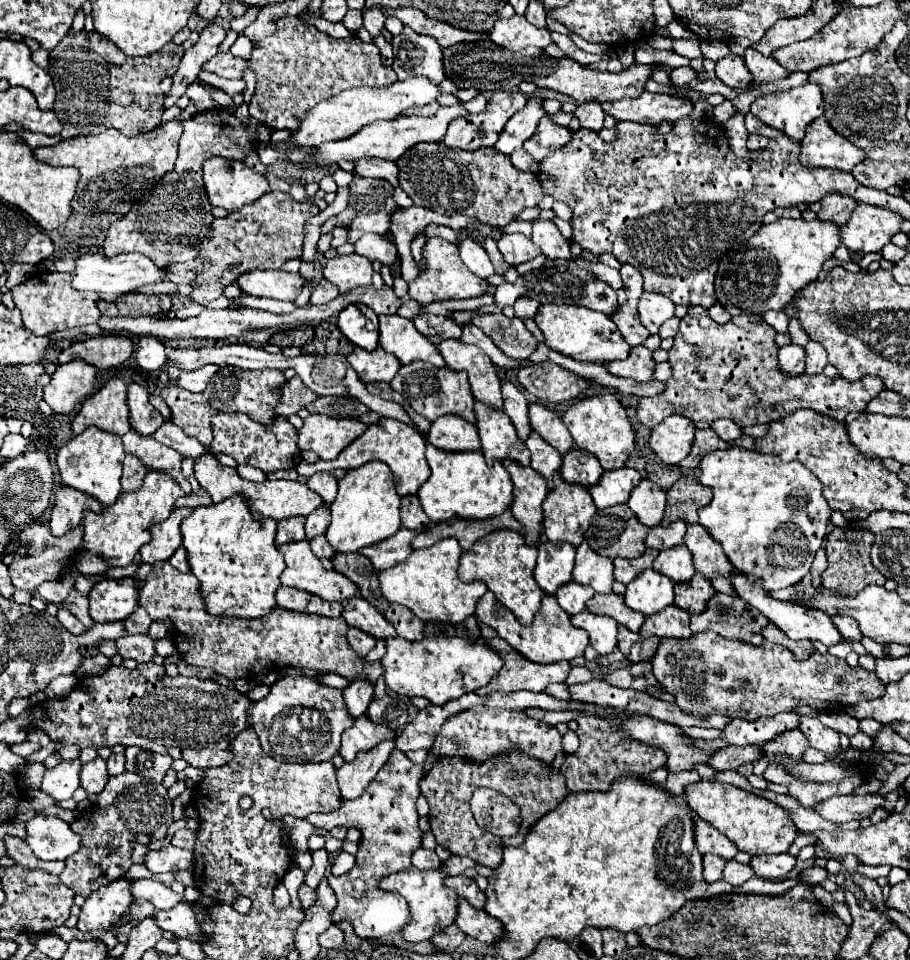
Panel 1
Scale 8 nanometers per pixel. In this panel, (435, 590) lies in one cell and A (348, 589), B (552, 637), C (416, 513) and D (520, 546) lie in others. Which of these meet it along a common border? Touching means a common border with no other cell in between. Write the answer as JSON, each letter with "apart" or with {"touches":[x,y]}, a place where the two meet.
{"A":"apart","B":{"touches":[478,600]},"C":"apart","D":{"touches":[472,580]}}

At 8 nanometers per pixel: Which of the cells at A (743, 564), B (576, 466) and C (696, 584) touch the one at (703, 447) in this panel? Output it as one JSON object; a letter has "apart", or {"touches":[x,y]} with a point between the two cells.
{"A":{"touches":[712,452]},"B":"apart","C":"apart"}

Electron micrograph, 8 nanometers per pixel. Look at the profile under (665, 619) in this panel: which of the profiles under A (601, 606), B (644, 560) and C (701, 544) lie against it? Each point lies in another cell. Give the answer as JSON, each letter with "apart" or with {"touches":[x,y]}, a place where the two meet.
{"A":{"touches":[642,624]},"B":"apart","C":"apart"}

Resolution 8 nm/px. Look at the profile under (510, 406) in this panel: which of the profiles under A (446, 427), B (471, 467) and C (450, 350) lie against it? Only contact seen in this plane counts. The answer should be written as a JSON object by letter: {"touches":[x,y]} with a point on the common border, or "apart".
{"A":"apart","B":"apart","C":{"touches":[501,394]}}

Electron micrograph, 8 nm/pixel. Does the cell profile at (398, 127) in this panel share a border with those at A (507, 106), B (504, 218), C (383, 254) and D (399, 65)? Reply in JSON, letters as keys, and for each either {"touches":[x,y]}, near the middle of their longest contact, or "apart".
{"A":{"touches":[449,125]},"B":{"touches":[416,144]},"C":"apart","D":"apart"}

